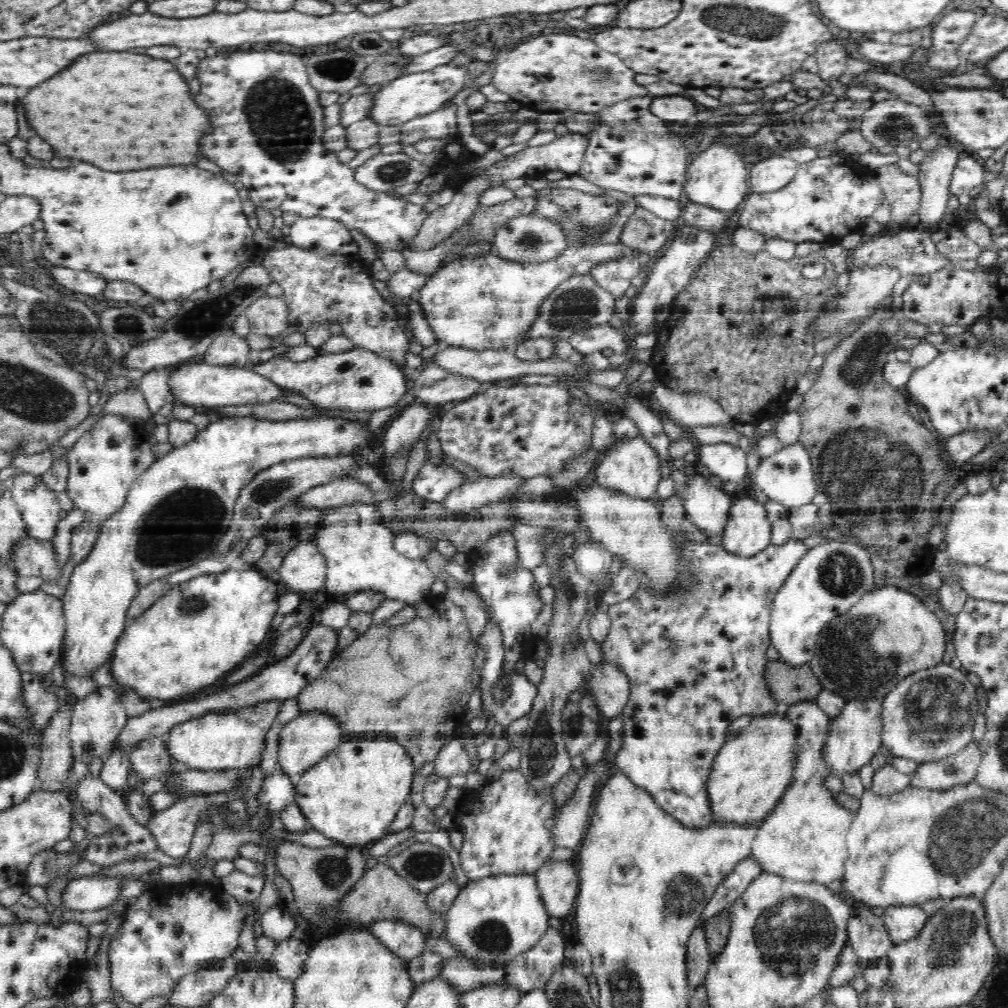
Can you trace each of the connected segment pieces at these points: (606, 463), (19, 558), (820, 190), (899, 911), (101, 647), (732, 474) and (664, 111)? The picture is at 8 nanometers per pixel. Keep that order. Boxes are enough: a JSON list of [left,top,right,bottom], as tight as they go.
[[594,436,662,499],[11,536,64,583],[739,154,886,245],[882,906,929,943],[61,415,375,676],[697,444,747,484],[650,95,697,123]]

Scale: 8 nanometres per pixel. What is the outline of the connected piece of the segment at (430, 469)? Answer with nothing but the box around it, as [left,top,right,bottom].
[412,462,464,503]

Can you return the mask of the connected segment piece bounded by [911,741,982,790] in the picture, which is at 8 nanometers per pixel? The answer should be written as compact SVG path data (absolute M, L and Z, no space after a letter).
M976 742L968 744L961 752L936 762L920 764L911 776L912 786L928 790L952 790L975 780L982 758Z

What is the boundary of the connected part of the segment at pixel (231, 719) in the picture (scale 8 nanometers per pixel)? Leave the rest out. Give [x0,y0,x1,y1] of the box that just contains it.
[167,701,280,771]

